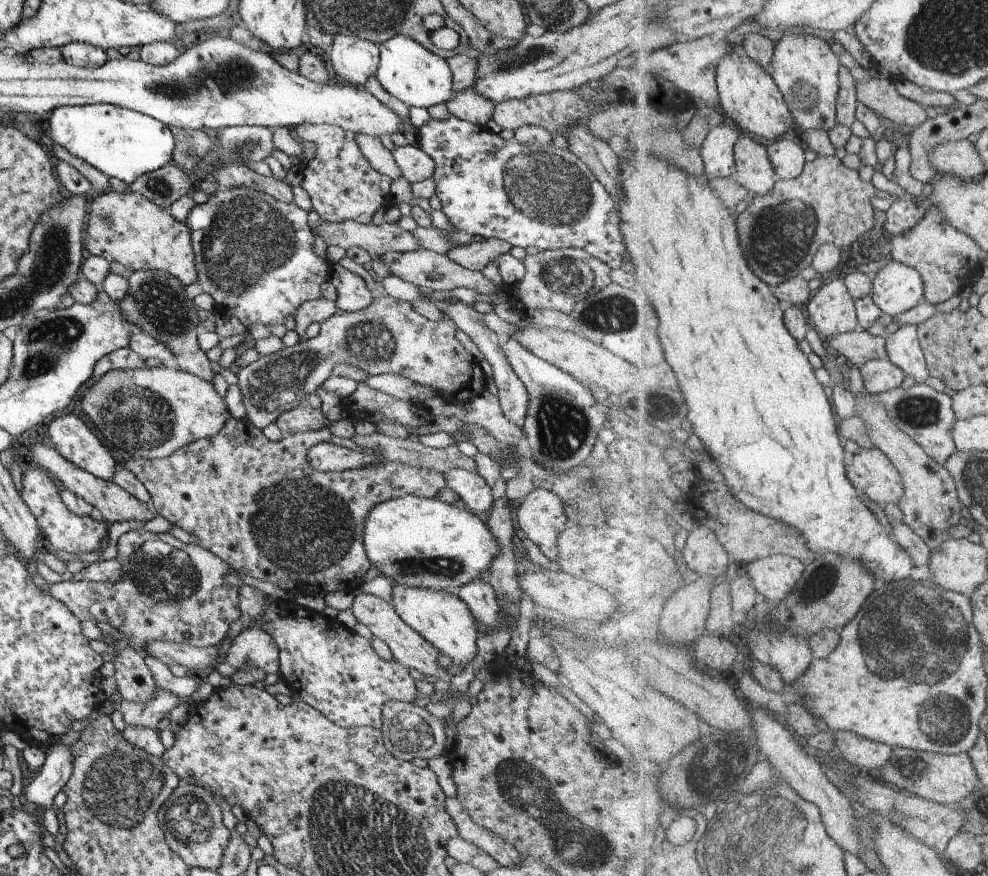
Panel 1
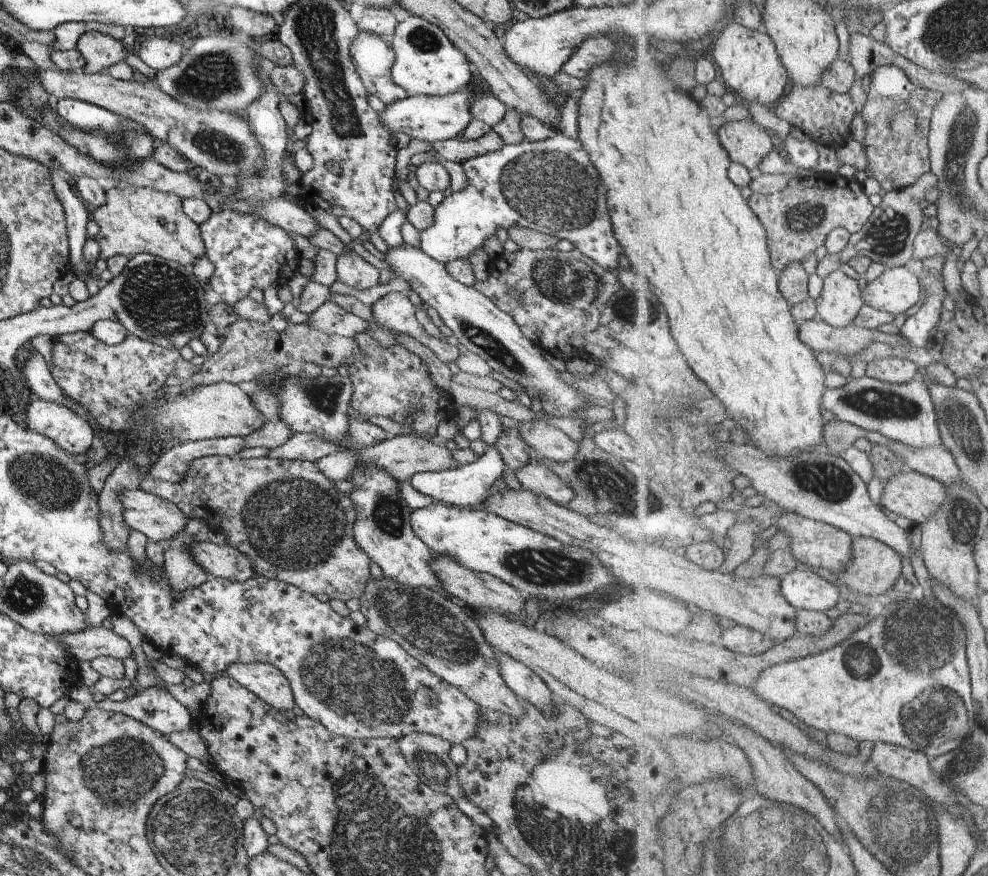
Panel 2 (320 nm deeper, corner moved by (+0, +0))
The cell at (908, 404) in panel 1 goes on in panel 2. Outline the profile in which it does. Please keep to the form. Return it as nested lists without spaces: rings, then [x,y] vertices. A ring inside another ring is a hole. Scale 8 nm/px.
[[[865,376],[848,382],[838,389],[826,389],[823,407],[841,420],[877,431],[894,442],[899,441],[919,449],[926,449],[941,445],[941,436],[937,426],[936,407],[933,406],[929,388],[925,383],[922,380],[890,383]]]

